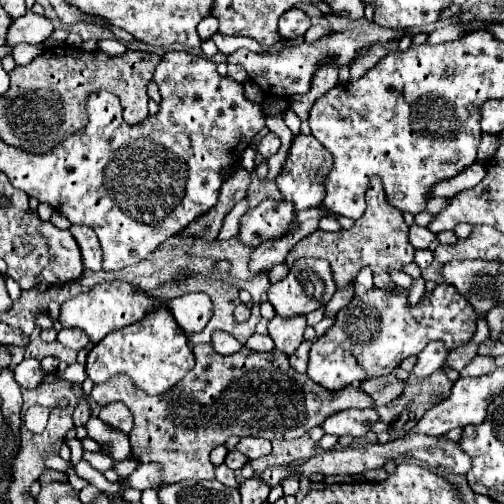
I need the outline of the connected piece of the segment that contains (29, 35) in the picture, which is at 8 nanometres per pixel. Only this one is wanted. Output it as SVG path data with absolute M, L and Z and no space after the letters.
M26 12L24 16L12 20L8 34L6 34L6 44L8 46L18 46L18 44L42 44L50 34L54 26L46 16Z

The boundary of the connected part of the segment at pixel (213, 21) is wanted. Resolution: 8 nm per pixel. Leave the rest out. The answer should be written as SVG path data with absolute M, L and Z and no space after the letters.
M208 16L197 26L197 32L202 39L210 39L218 31L218 20L213 16Z

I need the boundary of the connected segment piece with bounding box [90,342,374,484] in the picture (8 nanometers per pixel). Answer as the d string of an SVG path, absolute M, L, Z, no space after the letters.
M210 342L196 344L194 346L196 366L186 374L184 380L180 380L176 386L172 386L168 392L160 396L148 396L144 390L136 388L128 378L116 376L108 380L106 384L96 384L92 390L92 400L100 406L112 404L112 402L124 402L130 412L134 414L134 428L128 434L130 444L134 450L134 456L140 462L158 462L164 468L162 480L164 484L174 484L180 480L212 480L214 478L214 464L210 462L210 452L218 444L224 444L230 436L254 436L254 438L300 438L306 432L310 432L314 426L322 426L322 422L348 408L374 408L372 398L366 396L362 388L348 386L336 392L328 392L326 388L320 388L316 382L312 382L308 376L298 374L290 368L288 356L280 350L272 352L252 352L248 348L242 348L240 352L232 356L218 354Z

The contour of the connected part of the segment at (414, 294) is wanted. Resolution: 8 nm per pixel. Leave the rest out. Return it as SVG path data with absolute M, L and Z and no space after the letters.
M420 276L419 278L414 279L412 288L409 290L408 295L409 306L415 307L419 303L424 292L425 292L425 280Z

